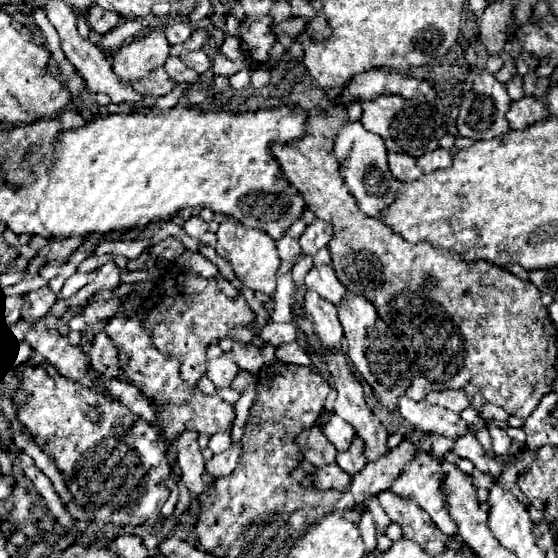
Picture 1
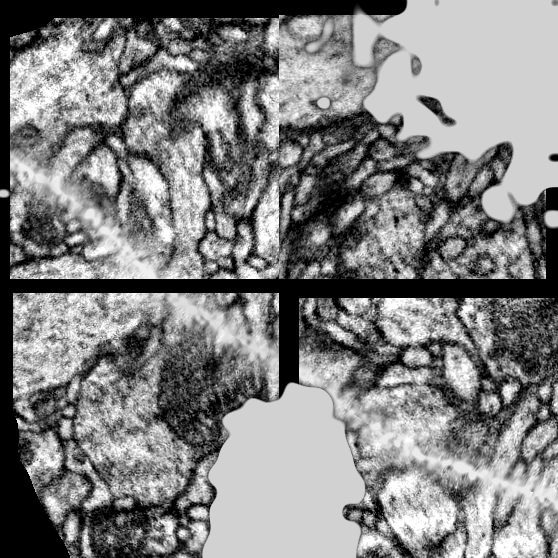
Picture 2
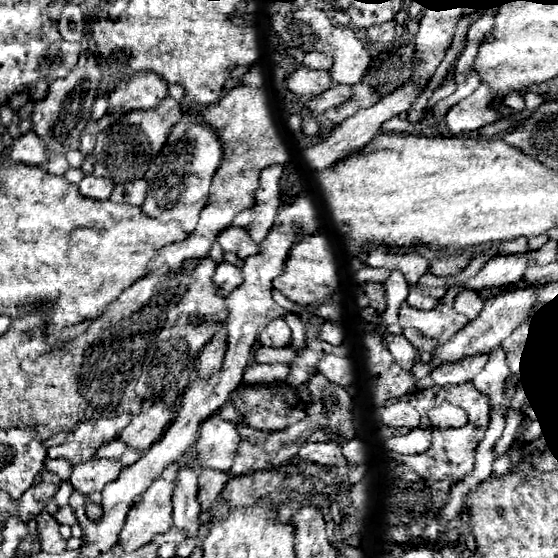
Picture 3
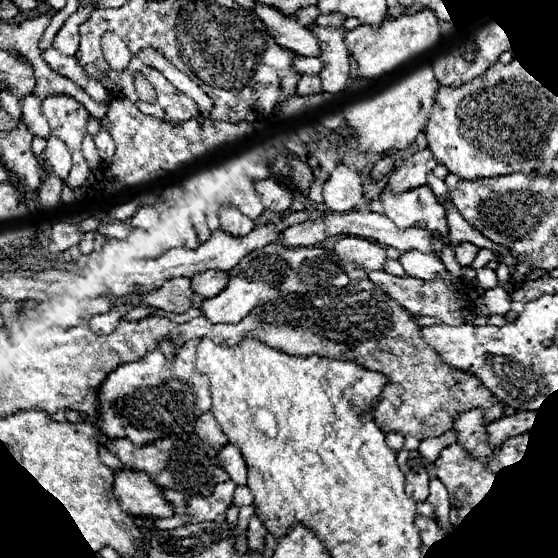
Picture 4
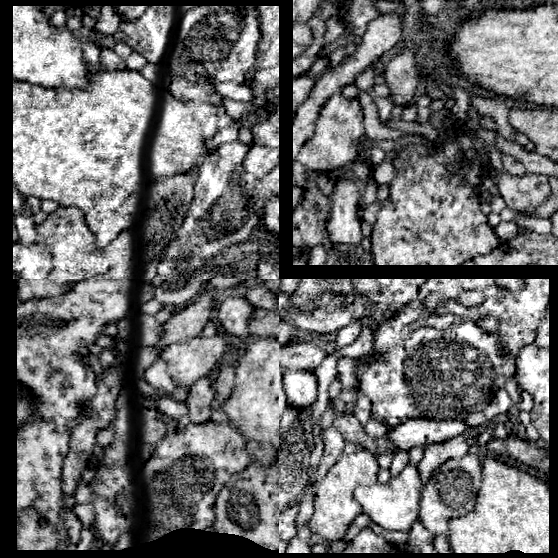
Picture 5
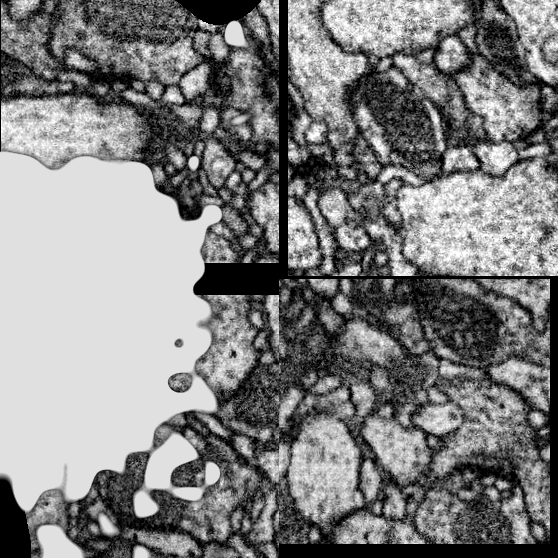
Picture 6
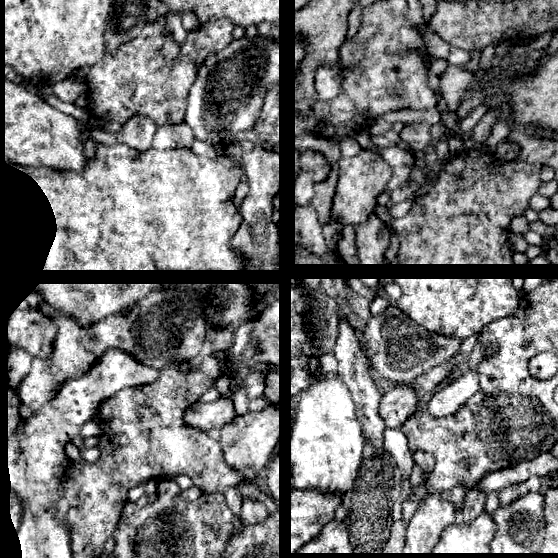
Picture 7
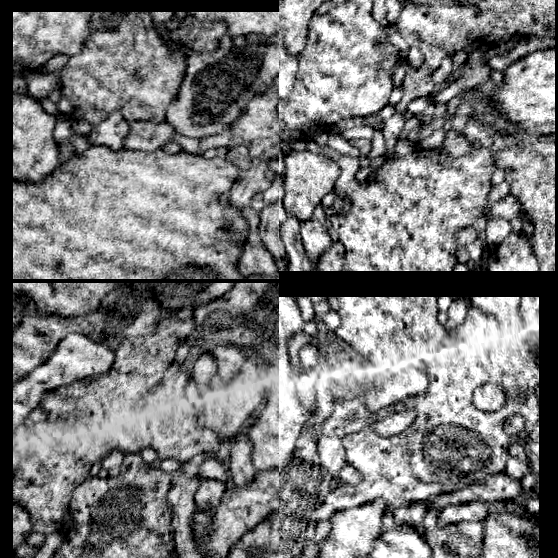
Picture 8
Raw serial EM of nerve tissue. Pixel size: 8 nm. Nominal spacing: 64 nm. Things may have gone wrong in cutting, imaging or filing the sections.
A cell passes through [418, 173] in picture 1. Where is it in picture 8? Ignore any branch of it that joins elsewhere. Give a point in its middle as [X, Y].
[146, 137]

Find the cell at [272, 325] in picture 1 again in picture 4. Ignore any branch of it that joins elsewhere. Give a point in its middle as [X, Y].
[232, 219]

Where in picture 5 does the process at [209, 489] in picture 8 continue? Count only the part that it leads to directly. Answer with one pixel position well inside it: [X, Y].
[200, 402]

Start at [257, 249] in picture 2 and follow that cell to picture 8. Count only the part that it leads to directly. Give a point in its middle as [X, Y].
[308, 178]

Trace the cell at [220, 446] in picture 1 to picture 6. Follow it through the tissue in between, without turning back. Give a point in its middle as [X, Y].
[244, 447]

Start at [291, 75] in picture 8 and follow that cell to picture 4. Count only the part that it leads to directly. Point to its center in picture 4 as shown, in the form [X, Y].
[102, 324]

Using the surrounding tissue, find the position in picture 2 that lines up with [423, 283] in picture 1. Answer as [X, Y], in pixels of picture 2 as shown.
[164, 342]

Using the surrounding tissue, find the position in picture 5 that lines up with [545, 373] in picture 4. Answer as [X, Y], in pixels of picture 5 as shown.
[28, 350]

